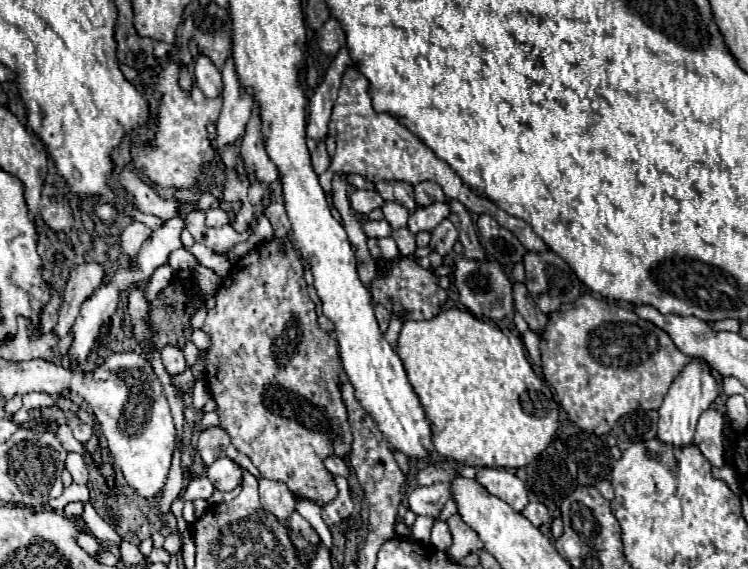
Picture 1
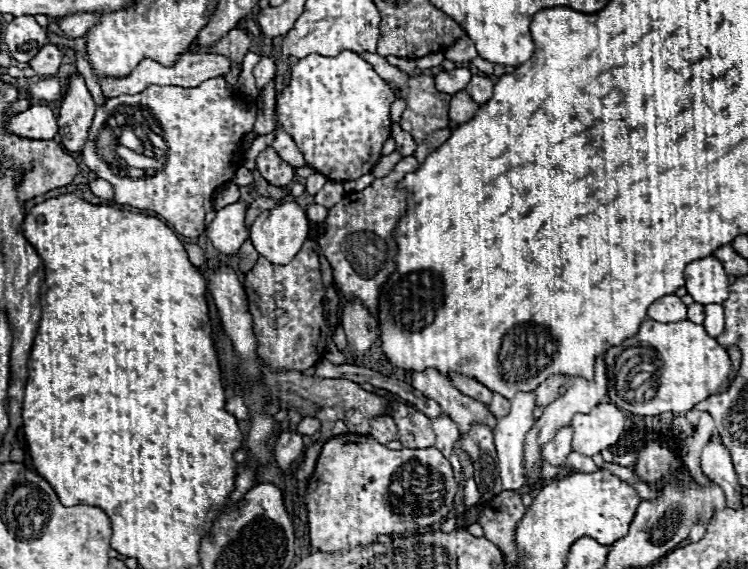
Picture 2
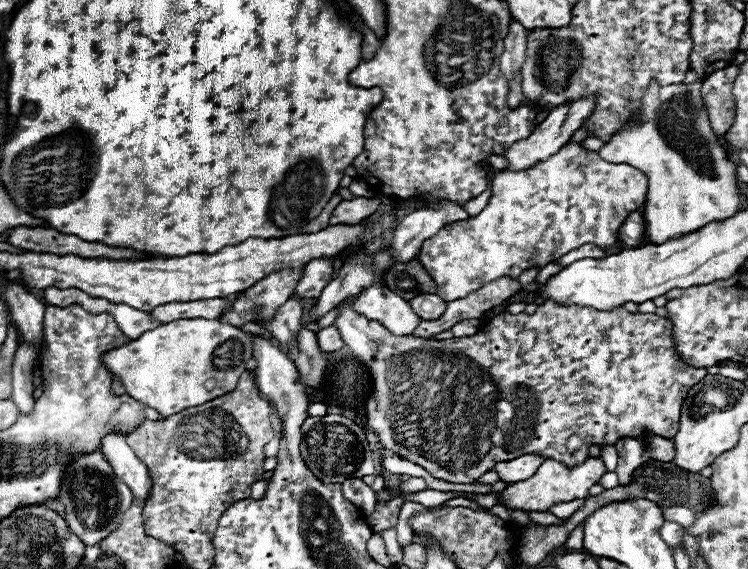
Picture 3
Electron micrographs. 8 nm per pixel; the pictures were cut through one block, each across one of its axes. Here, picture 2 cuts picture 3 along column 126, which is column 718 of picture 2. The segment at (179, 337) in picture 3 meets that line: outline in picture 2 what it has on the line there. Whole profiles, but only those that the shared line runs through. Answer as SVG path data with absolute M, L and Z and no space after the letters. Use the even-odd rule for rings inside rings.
M644 320L640 324L638 334L634 334L632 338L626 338L622 344L612 346L606 352L604 362L608 372L610 402L620 406L622 410L628 410L640 416L658 416L664 412L686 414L694 410L698 402L714 394L720 394L724 384L730 382L730 372L732 372L732 362L726 354L726 348L722 348L712 336L708 336L704 326L694 324L690 320L682 320L682 322Z

